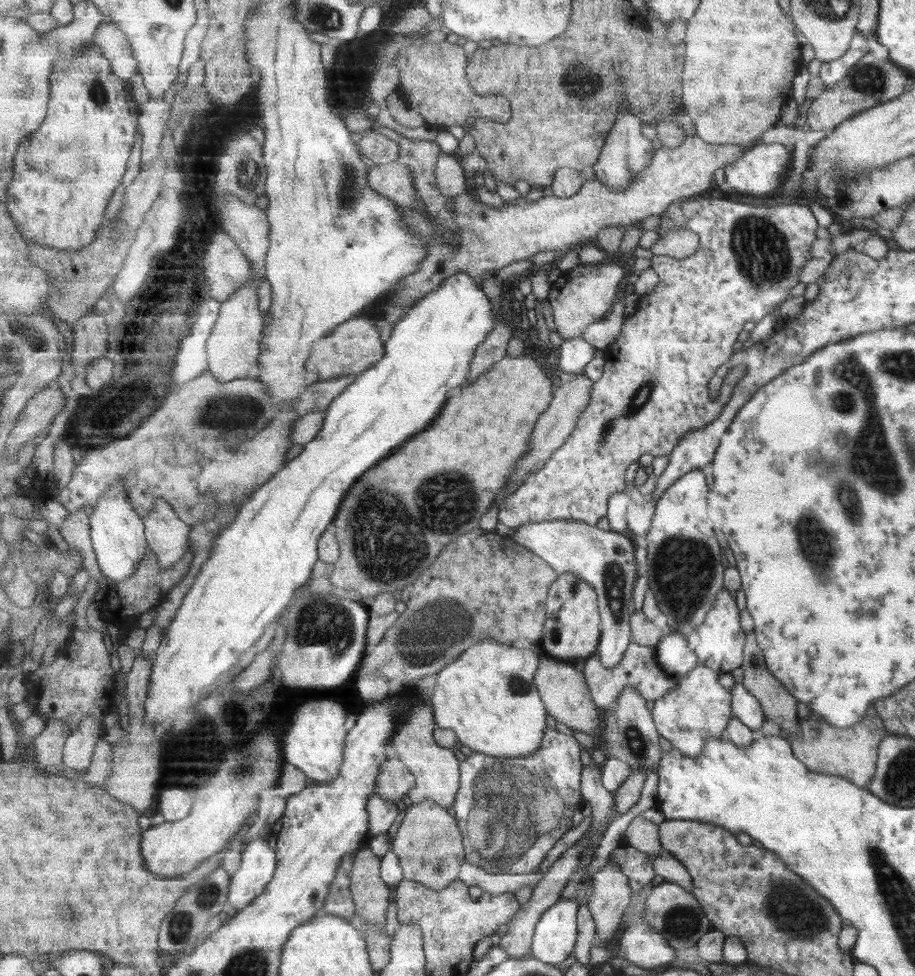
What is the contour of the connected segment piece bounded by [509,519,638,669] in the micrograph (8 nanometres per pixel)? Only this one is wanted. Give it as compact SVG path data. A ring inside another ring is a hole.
M577 519L528 522L513 529L516 533L509 537L536 552L557 574L573 573L596 589L602 620L602 637L597 654L608 669L614 669L624 659L633 641L630 620L631 611L635 611L634 588L638 581L635 560L637 546L623 533L601 530L596 525Z

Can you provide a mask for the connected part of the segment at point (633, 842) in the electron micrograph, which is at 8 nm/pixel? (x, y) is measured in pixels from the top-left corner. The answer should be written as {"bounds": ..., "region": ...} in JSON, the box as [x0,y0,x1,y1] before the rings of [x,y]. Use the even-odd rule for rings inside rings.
{"bounds":[625,815,662,860],"region":[[[637,815],[627,829],[625,843],[646,852],[653,860],[662,850],[659,825]]]}

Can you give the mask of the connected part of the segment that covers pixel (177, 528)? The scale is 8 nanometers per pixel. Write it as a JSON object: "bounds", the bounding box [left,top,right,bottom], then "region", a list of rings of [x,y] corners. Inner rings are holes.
{"bounds":[144,499,192,569],"region":[[[165,499],[157,501],[152,513],[144,520],[148,548],[156,553],[161,567],[171,569],[186,555],[192,527],[183,522]]]}

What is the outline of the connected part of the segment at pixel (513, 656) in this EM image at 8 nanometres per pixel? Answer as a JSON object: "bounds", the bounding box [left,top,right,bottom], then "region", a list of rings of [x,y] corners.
{"bounds":[430,638,548,759],"region":[[[484,638],[483,642],[468,648],[437,675],[430,700],[436,724],[454,730],[460,743],[474,752],[510,759],[535,754],[541,748],[545,736],[548,714],[535,682],[539,667],[540,653],[501,644],[494,638]]]}

